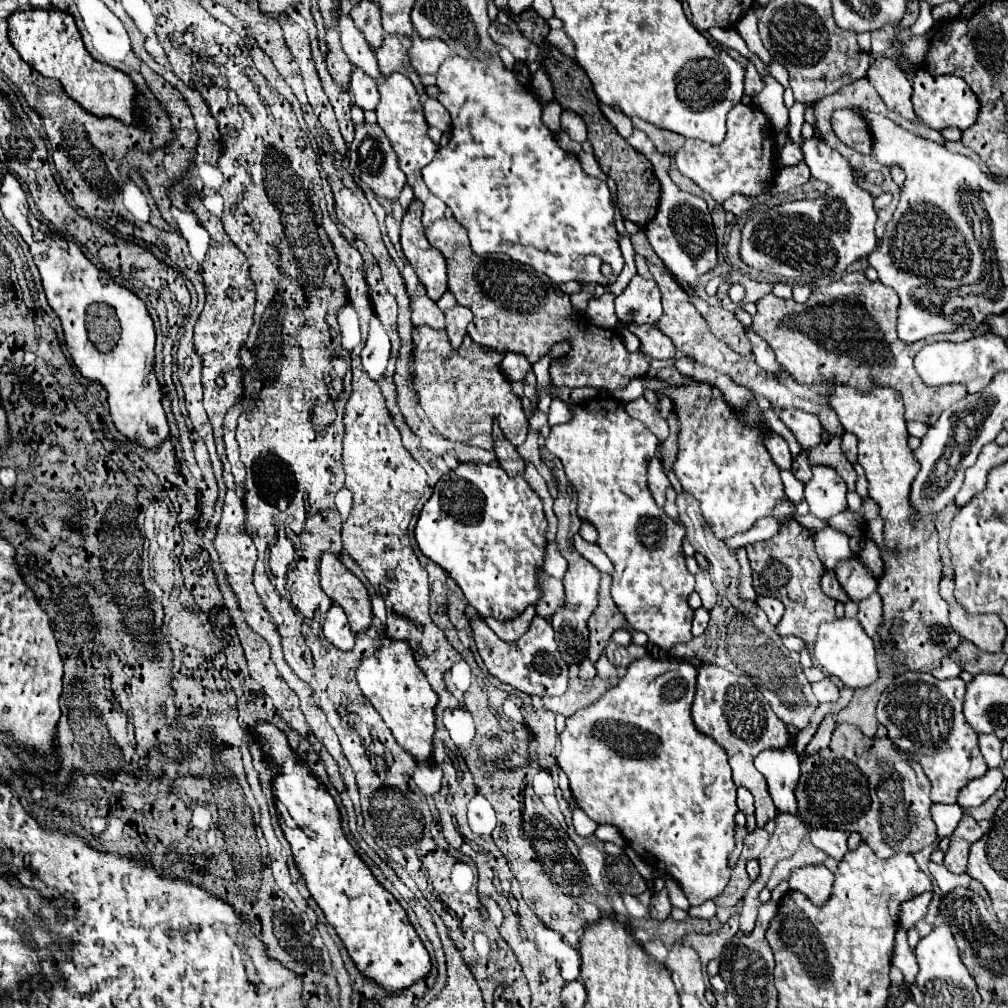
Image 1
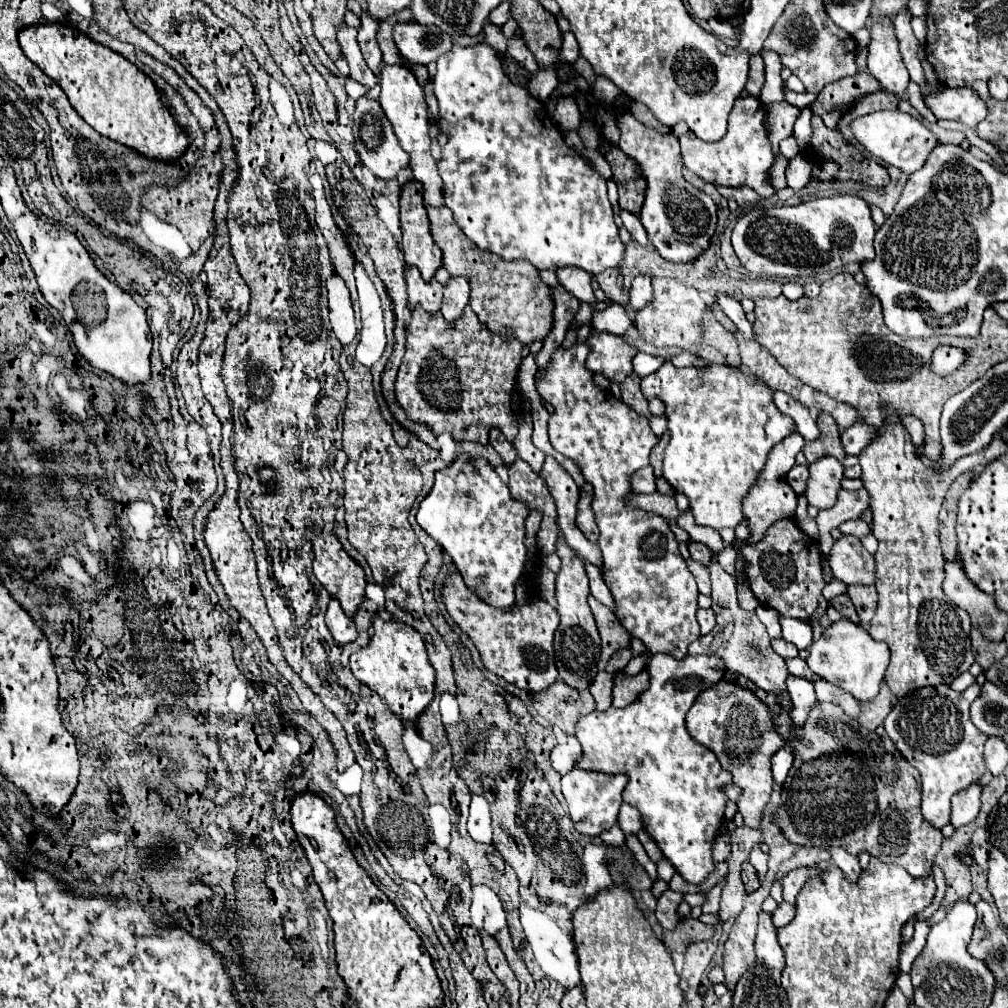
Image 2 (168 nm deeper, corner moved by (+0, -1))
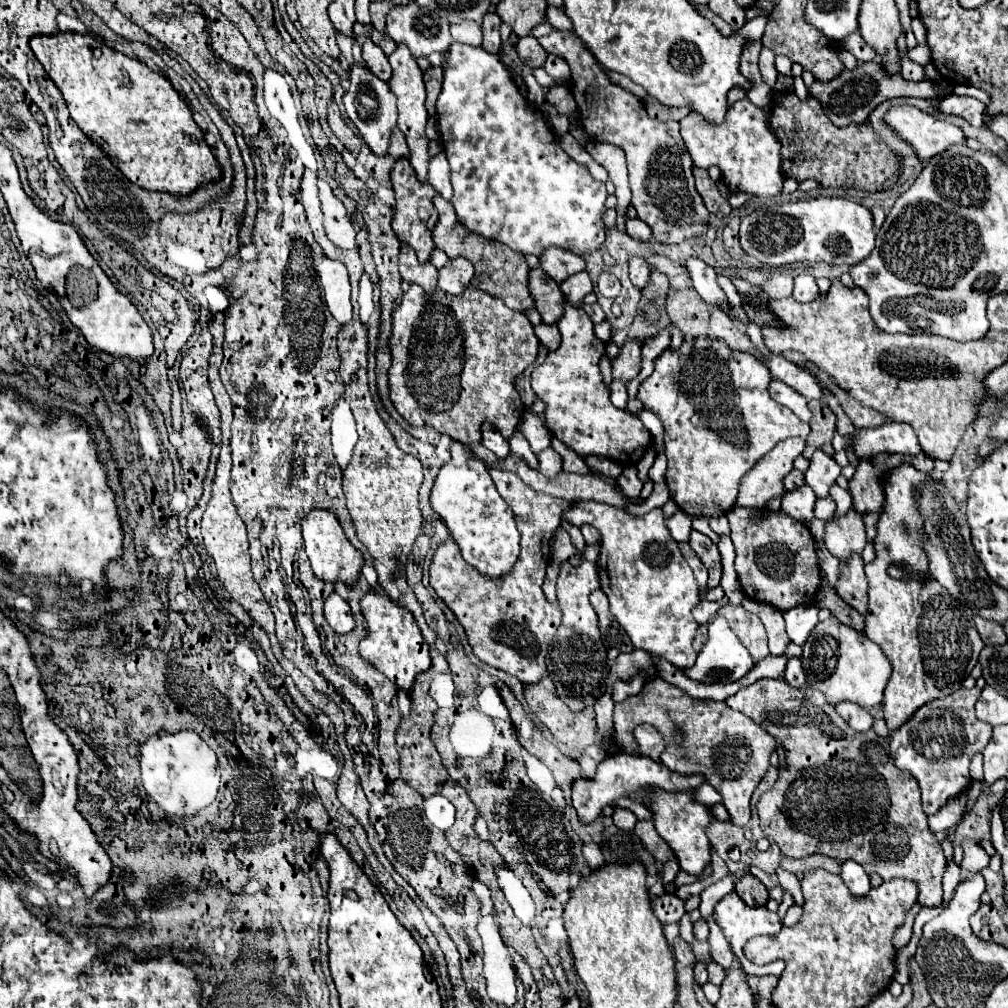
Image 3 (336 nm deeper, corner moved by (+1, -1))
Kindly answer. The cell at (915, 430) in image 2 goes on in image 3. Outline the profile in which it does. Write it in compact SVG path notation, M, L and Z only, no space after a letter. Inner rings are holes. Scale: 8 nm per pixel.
M889 422L887 426L875 426L875 428L857 428L849 436L835 434L833 448L837 452L851 448L859 460L883 452L903 456L915 456L921 452L913 426L905 422Z

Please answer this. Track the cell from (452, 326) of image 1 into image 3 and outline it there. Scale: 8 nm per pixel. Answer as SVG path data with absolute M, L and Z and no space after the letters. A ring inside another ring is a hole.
M455 258L449 260L441 270L439 270L439 290L447 294L463 294L465 288L469 286L469 280L473 278L473 266L465 258Z

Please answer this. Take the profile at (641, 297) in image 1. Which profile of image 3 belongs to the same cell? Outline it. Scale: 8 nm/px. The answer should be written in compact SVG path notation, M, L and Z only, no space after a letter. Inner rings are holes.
M629 258L629 276L633 286L643 290L649 284L649 274L651 274L651 268L643 258Z

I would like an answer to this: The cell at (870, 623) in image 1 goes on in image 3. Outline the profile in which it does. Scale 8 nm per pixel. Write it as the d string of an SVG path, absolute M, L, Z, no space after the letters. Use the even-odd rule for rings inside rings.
M853 556L845 566L841 566L841 576L835 590L851 608L859 614L867 614L867 576L863 572L861 556Z

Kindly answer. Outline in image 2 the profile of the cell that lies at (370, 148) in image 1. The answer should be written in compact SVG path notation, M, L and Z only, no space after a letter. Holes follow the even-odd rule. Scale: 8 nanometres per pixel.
M360 96L356 100L356 112L352 114L352 130L354 130L354 148L358 152L358 158L364 166L368 166L378 178L384 178L384 180L392 180L396 178L396 172L404 166L408 166L408 154L400 148L398 144L398 138L392 130L392 124L388 122L382 106L380 106L380 100L372 100L368 96Z

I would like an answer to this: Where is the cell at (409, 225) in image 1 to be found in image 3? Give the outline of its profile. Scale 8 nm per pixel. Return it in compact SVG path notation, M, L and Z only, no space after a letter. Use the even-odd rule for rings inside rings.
M405 158L397 160L393 170L391 170L391 182L393 182L393 190L395 190L395 200L397 200L397 206L395 206L395 216L393 216L393 230L397 234L397 238L411 246L419 258L419 262L429 262L433 250L435 250L435 244L431 240L431 230L438 219L438 213L433 208L433 188L429 184L423 184L417 180L417 174L415 170L409 166L409 162Z

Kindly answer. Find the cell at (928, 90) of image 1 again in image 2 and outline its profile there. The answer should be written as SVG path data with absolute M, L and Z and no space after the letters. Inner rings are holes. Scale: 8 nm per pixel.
M926 58L922 59L922 68L929 87L932 90L932 92L924 98L924 101L927 107L934 112L936 118L950 118L950 120L962 122L964 126L968 126L968 128L972 128L972 130L986 118L986 112L988 112L988 110L986 110L986 104L982 102L982 98L980 98L974 90L970 90L970 88L954 88L954 90L950 90L948 87L937 90L937 76L932 65Z

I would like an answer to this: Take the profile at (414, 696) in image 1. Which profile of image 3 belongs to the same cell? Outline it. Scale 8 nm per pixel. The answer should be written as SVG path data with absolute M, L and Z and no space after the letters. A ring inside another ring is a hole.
M375 592L363 596L361 612L367 620L367 638L359 644L361 658L365 658L365 662L381 670L381 674L385 674L399 690L409 694L413 690L415 678L431 668L429 644L423 640L421 630L415 624L415 618L405 608L393 604L387 596Z

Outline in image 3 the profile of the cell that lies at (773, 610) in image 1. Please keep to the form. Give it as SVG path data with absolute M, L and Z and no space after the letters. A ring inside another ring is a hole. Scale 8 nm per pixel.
M795 606L793 610L783 612L785 624L787 624L787 636L797 646L803 646L809 638L811 630L817 624L817 608L815 606Z

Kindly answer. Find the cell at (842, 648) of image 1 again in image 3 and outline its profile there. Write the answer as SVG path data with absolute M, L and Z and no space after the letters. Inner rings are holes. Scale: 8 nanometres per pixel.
M835 616L825 622L819 622L813 628L813 634L803 644L803 670L807 676L807 684L817 686L827 696L829 704L837 704L841 700L851 700L863 708L873 708L883 702L883 690L891 674L889 660L881 654L881 648L875 642L869 642L863 632L857 632L845 624L841 624ZM823 636L831 636L837 642L837 668L829 672L829 650L827 642L823 646Z

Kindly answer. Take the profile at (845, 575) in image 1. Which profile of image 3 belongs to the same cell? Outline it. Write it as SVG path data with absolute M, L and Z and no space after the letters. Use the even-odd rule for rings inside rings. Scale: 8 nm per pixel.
M849 510L847 516L839 520L827 522L825 546L841 564L845 564L853 554L861 554L865 544L865 526L861 514L857 514L855 510Z

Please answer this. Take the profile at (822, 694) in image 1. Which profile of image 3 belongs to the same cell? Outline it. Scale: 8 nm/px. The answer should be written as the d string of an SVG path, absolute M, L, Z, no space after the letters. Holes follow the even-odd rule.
M839 702L839 704L835 706L835 710L837 710L837 712L841 714L841 718L845 718L847 724L849 724L853 730L857 730L857 732L865 732L865 730L869 730L871 724L873 724L871 714L869 714L865 708L857 706L855 702Z

